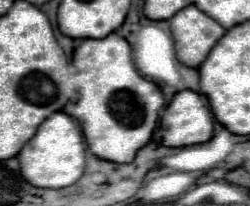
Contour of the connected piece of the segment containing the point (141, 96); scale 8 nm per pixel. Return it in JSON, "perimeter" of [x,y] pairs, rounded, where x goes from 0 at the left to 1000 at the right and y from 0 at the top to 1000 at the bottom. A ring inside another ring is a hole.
{"perimeter":[[[432,165],[408,194],[328,194],[288,301],[320,388],[296,573],[336,631],[360,738],[408,777],[472,796],[528,786],[544,738],[600,689],[624,621],[656,515],[640,427],[552,359],[528,311],[520,214],[472,165]]]}

